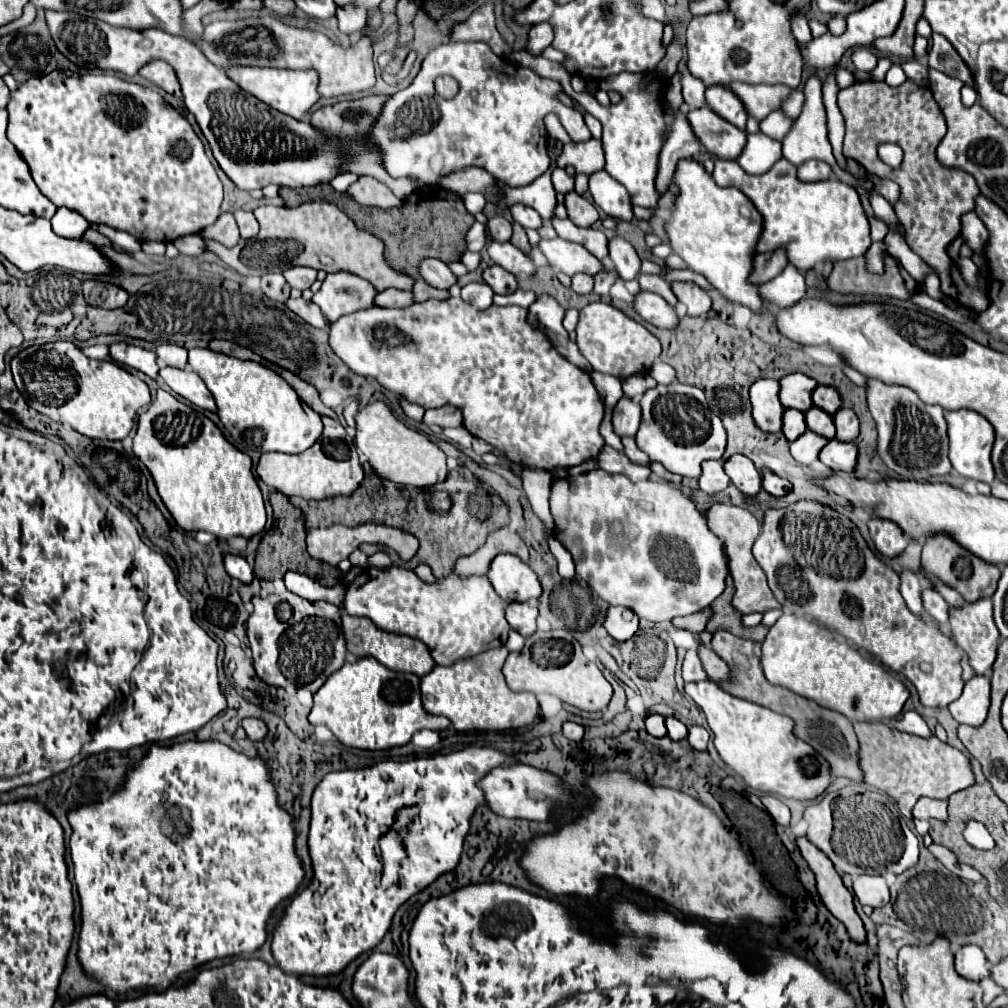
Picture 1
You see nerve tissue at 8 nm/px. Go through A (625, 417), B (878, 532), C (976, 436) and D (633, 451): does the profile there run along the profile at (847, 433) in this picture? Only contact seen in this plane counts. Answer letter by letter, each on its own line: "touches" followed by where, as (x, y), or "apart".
A: apart
B: apart
C: apart
D: apart

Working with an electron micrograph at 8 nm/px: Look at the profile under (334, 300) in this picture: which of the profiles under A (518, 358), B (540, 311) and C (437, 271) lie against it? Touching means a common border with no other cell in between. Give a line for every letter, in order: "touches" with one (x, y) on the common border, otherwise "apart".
A: touches (351, 313)
B: apart
C: apart

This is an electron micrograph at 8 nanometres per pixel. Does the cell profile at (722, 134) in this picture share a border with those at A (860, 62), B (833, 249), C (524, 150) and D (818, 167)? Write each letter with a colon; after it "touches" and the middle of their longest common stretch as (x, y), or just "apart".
A: apart
B: touches (726, 158)
C: apart
D: apart

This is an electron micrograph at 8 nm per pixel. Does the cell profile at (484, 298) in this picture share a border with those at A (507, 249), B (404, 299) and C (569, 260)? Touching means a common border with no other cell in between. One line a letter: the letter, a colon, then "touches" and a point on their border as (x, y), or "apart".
A: apart
B: apart
C: apart

